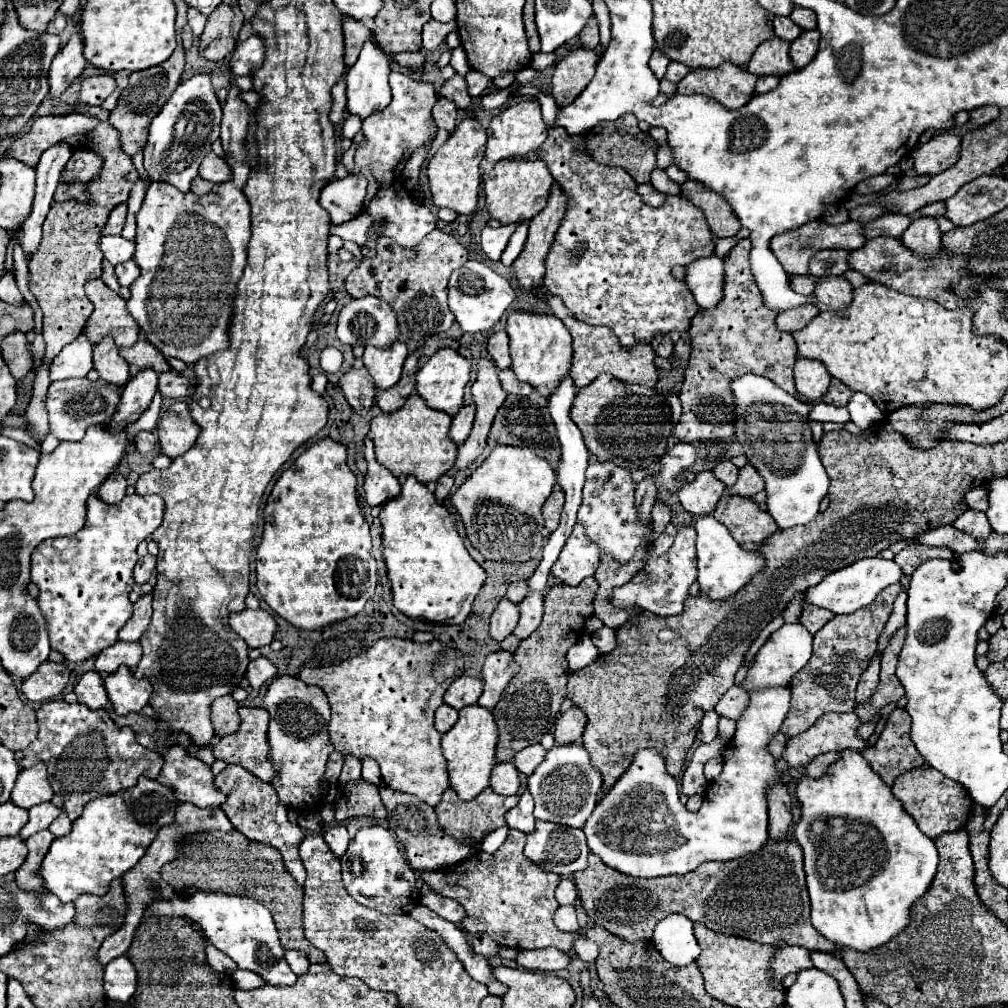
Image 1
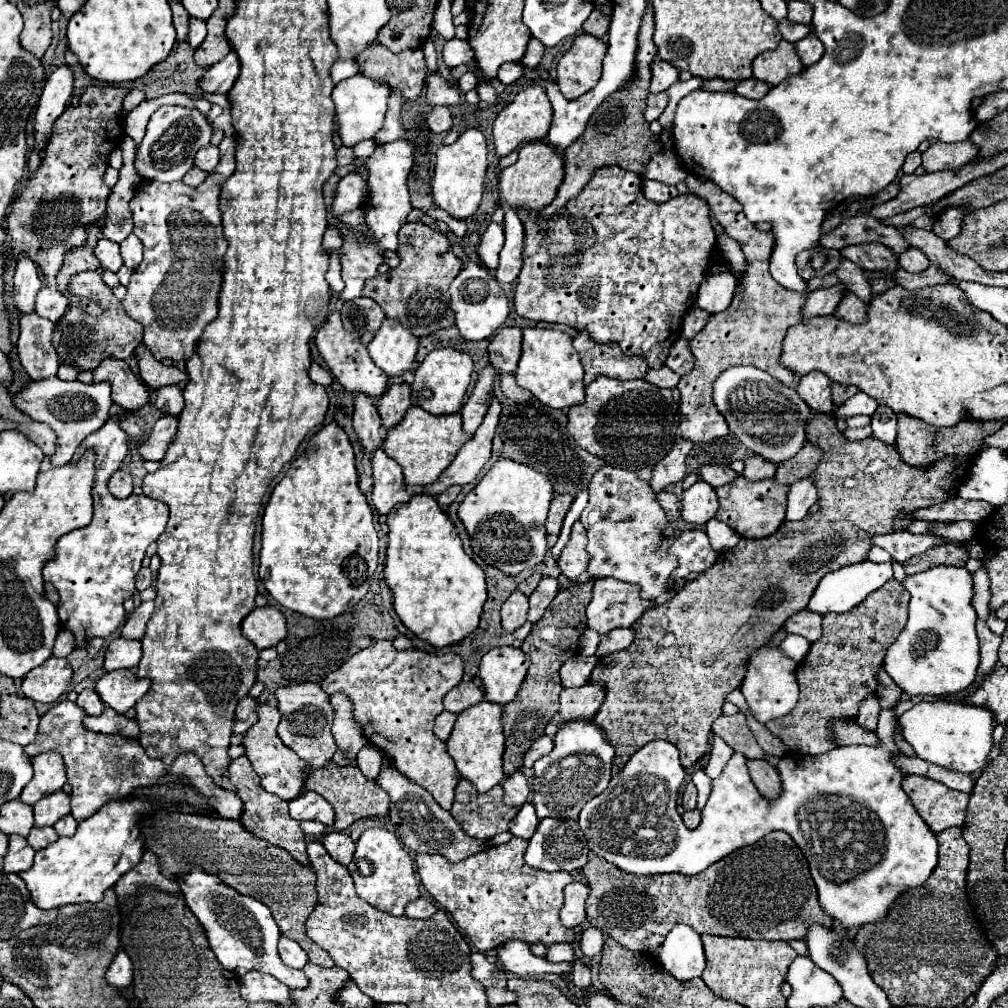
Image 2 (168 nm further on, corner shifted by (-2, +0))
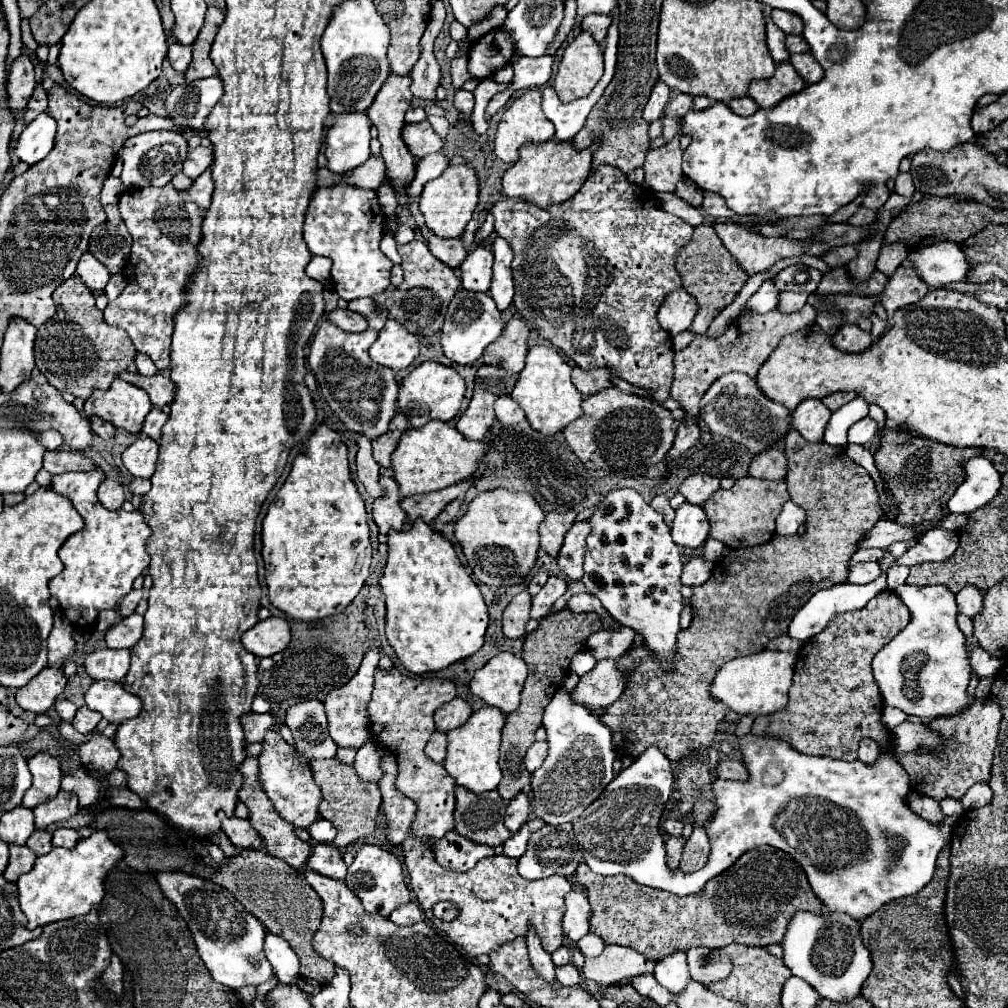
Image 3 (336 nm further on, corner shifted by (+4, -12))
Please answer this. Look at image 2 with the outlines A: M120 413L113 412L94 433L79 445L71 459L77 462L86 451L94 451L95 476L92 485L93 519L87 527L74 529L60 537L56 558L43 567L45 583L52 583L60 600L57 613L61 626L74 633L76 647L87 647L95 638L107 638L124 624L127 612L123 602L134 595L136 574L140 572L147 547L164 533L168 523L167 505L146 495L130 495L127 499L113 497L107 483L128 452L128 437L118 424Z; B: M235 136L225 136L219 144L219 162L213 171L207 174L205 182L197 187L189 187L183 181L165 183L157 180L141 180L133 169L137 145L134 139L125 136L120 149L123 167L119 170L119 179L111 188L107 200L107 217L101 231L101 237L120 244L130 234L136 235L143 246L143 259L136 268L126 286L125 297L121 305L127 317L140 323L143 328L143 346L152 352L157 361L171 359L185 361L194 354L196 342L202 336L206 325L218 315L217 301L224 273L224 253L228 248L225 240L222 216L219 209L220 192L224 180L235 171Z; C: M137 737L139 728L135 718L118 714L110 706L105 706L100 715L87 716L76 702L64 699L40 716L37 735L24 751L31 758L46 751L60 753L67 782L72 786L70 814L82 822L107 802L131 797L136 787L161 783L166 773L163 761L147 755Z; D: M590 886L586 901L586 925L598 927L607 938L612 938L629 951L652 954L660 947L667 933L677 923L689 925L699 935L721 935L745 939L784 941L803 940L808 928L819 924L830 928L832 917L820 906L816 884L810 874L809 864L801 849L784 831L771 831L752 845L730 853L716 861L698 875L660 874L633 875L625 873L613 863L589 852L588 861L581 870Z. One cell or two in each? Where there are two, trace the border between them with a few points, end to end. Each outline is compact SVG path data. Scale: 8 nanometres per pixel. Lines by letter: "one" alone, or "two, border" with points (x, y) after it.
A: one
B: two, border (141, 180), (135, 187), (128, 203), (132, 216), (133, 233)
C: two, border (87, 716), (81, 721), (81, 724), (88, 730), (103, 734), (119, 734), (136, 739)
D: one

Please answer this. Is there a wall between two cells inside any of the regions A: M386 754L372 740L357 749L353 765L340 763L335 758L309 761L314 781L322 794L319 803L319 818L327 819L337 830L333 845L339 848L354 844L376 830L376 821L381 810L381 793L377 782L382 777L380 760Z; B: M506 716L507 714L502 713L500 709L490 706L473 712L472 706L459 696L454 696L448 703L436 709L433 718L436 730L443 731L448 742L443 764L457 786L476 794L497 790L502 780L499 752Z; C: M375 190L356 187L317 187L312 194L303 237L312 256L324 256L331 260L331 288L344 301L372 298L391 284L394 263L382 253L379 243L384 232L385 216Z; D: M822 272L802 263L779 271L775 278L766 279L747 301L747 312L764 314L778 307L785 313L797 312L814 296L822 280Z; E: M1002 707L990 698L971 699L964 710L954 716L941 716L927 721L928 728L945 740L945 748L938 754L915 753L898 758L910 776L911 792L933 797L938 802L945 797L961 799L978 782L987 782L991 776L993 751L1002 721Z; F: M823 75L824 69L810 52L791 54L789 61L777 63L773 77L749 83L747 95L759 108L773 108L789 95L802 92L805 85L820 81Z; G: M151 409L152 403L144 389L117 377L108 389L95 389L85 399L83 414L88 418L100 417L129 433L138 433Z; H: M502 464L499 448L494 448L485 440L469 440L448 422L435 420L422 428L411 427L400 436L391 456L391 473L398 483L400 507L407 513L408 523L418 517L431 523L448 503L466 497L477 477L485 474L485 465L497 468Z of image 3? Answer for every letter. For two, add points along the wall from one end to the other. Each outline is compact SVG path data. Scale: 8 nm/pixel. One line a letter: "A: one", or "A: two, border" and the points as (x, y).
A: two, border (353, 765), (355, 773), (362, 780), (376, 782)
B: two, border (472, 711), (462, 724), (445, 733)
C: one
D: two, border (775, 278), (774, 283), (778, 290), (778, 306)
E: one
F: two, border (789, 61), (797, 72), (807, 83)
G: one
H: two, border (477, 476), (473, 474), (444, 488), (409, 494), (401, 498)

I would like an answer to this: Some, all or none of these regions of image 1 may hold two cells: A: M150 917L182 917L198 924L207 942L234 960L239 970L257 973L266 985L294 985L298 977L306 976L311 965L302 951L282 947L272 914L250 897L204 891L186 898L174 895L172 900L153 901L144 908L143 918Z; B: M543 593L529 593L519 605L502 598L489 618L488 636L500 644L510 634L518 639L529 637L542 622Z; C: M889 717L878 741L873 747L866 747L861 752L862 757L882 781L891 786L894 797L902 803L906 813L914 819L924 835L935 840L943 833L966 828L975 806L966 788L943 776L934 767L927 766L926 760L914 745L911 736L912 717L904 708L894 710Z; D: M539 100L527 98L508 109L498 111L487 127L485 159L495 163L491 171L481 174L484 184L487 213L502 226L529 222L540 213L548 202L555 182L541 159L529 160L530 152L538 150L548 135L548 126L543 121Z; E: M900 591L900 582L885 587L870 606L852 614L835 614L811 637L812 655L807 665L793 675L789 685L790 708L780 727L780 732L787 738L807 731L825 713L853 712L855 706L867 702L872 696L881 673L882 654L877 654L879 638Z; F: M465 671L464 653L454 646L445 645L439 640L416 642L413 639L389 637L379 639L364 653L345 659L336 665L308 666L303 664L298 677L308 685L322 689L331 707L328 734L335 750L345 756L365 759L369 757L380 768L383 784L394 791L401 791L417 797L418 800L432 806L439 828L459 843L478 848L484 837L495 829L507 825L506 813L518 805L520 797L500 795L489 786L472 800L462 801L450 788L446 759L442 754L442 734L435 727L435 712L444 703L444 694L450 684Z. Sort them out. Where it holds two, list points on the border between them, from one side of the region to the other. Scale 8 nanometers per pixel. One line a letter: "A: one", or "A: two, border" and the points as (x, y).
A: two, border (285, 950), (283, 956), (291, 970), (298, 976)
B: two, border (517, 605), (519, 615), (513, 626), (512, 633)
C: two, border (926, 766), (906, 770), (891, 785)
D: two, border (527, 158), (503, 159), (495, 163)
E: two, border (876, 654), (869, 660), (857, 681), (855, 701), (858, 704)
F: two, border (449, 788), (441, 794), (437, 804), (432, 807)

